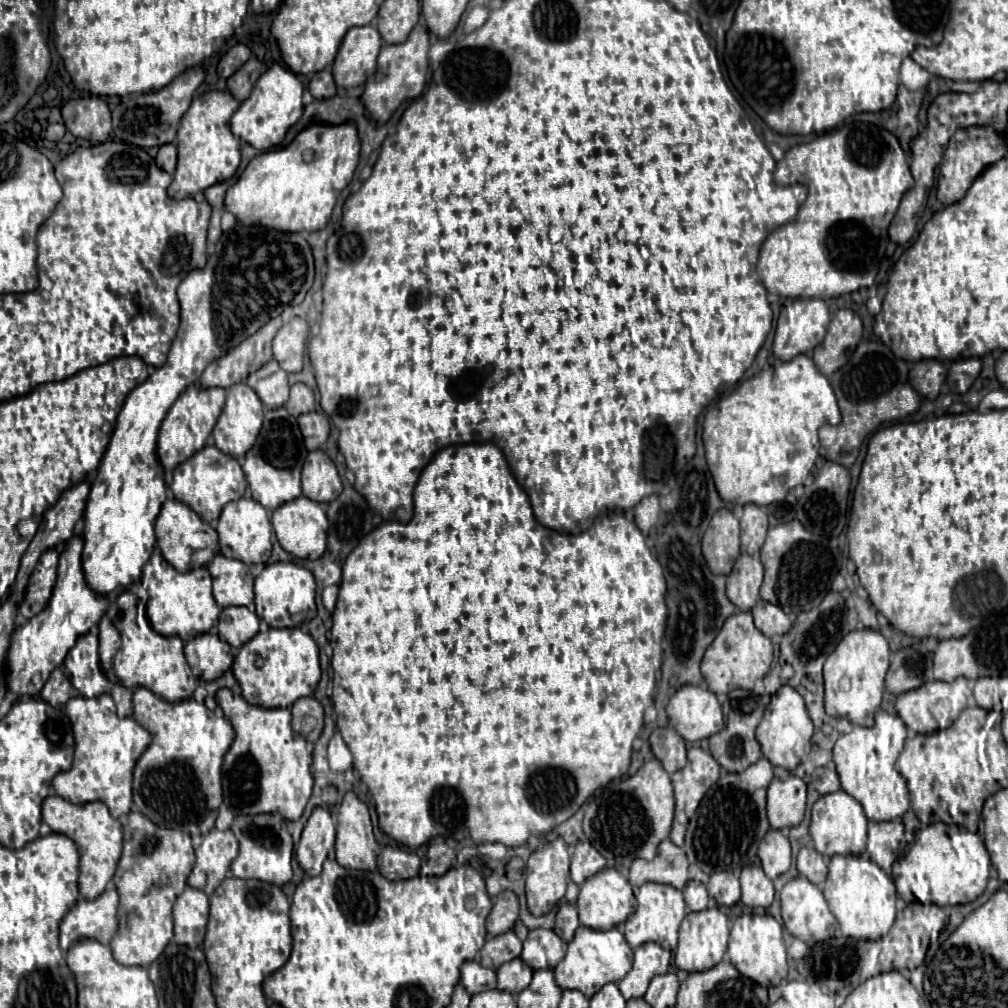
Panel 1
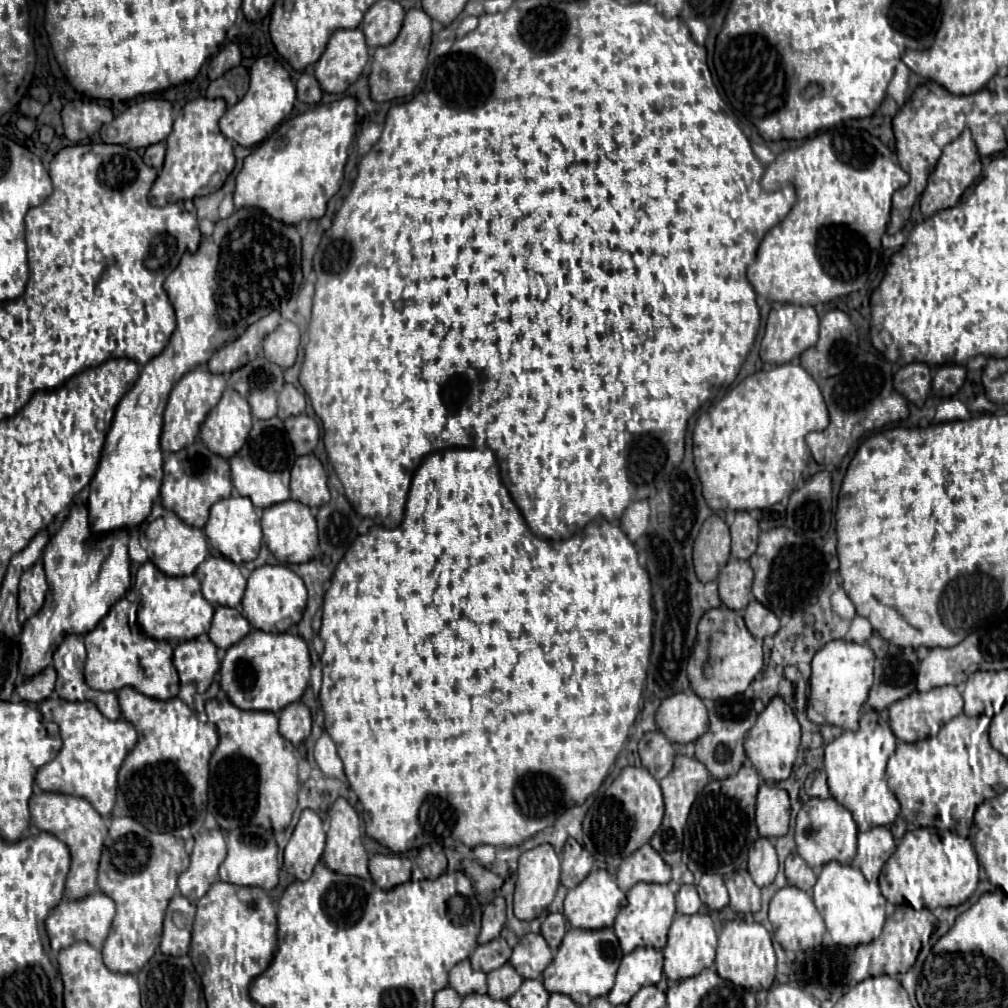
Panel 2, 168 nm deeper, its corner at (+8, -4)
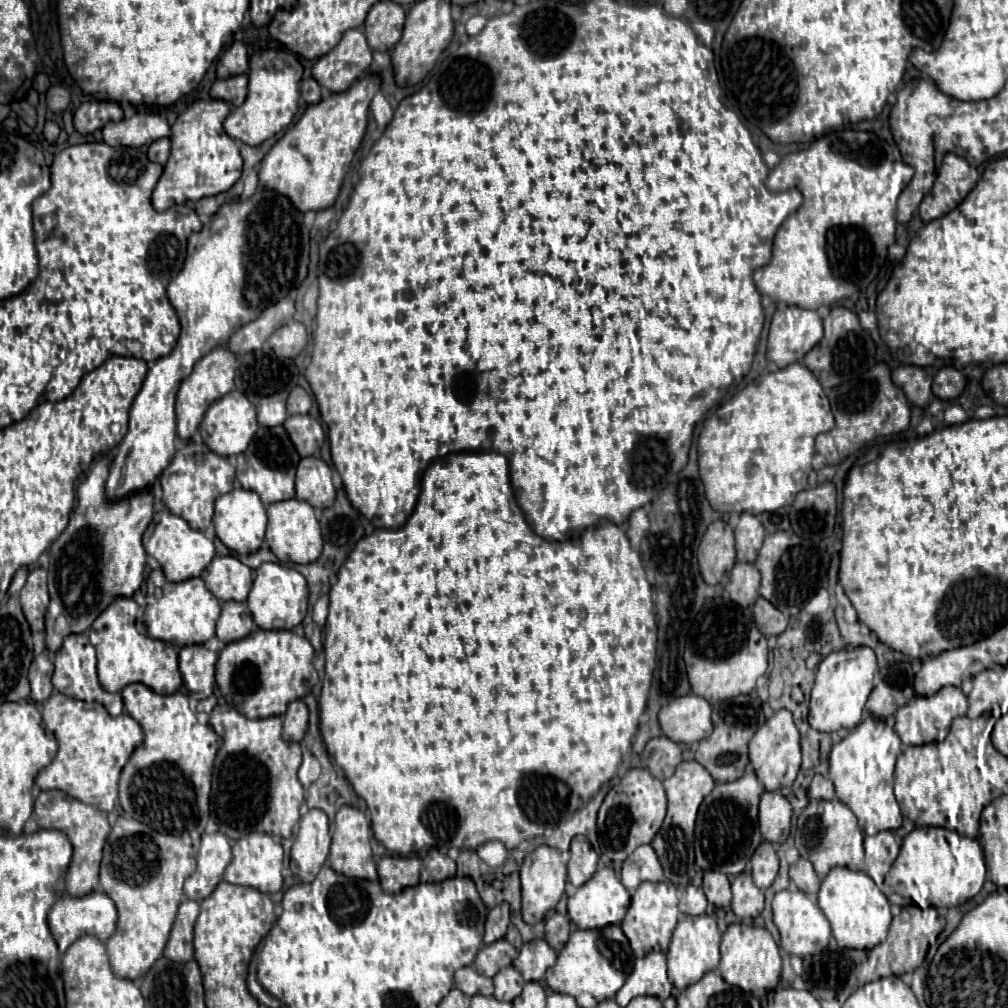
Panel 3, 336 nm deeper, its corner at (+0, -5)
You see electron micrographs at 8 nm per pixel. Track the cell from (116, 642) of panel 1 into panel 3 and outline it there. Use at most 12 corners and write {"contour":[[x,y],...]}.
{"contour":[[120,597],[88,629],[100,685],[180,689],[178,653]]}

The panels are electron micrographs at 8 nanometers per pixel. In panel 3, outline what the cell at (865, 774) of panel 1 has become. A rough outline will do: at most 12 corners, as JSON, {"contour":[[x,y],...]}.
{"contour":[[864,719],[830,753],[836,797],[866,835],[902,825],[900,737]]}

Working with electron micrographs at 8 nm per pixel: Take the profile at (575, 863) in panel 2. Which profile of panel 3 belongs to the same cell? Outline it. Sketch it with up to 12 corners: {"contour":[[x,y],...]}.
{"contour":[[584,835],[570,845],[568,881],[580,887],[594,875],[598,855]]}

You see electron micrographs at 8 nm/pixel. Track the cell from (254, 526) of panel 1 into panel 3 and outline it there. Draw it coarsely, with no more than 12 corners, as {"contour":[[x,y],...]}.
{"contour":[[234,487],[216,499],[216,537],[232,551],[260,549],[266,507]]}

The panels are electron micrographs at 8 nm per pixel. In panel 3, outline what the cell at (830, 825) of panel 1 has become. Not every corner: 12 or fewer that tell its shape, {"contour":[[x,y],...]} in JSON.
{"contour":[[810,801],[794,845],[824,877],[864,869],[864,833],[840,801]]}

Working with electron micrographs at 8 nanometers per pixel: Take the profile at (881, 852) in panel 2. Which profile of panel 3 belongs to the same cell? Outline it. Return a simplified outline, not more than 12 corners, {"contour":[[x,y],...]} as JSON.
{"contour":[[894,833],[864,837],[866,873],[882,885],[900,851]]}

